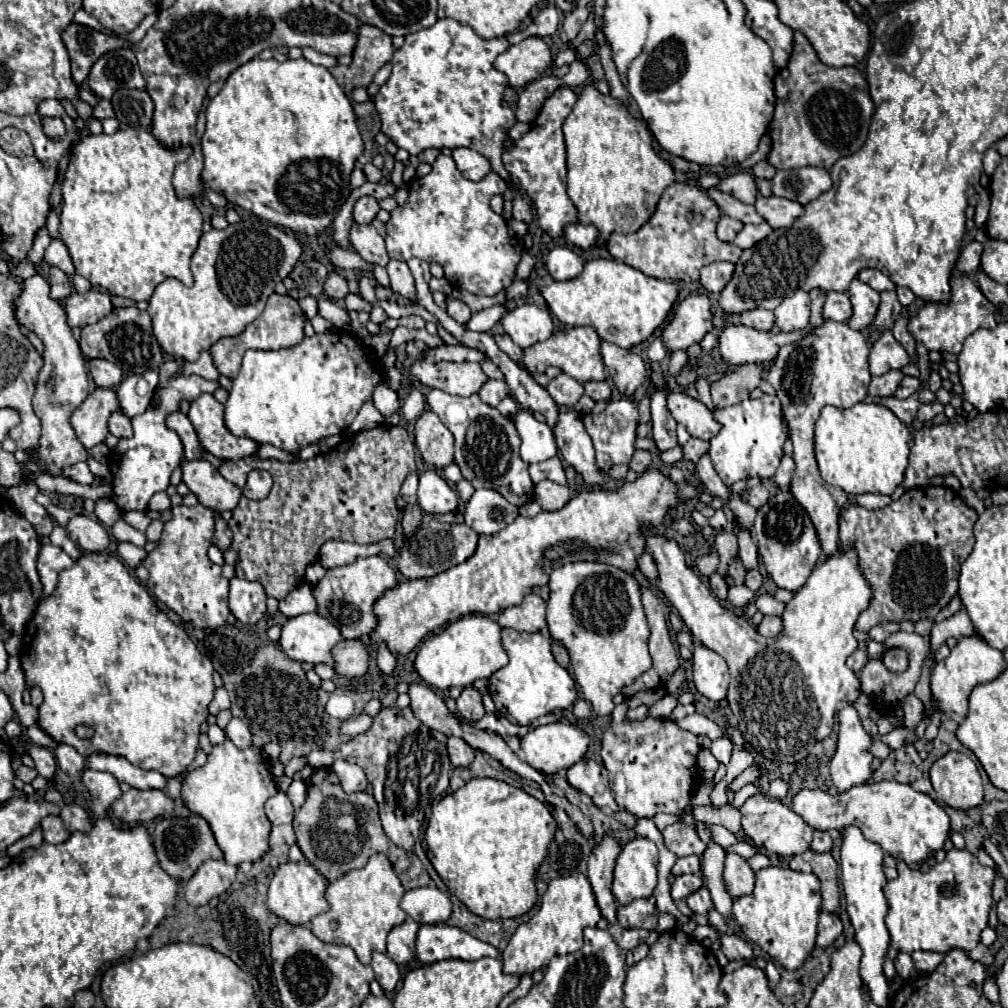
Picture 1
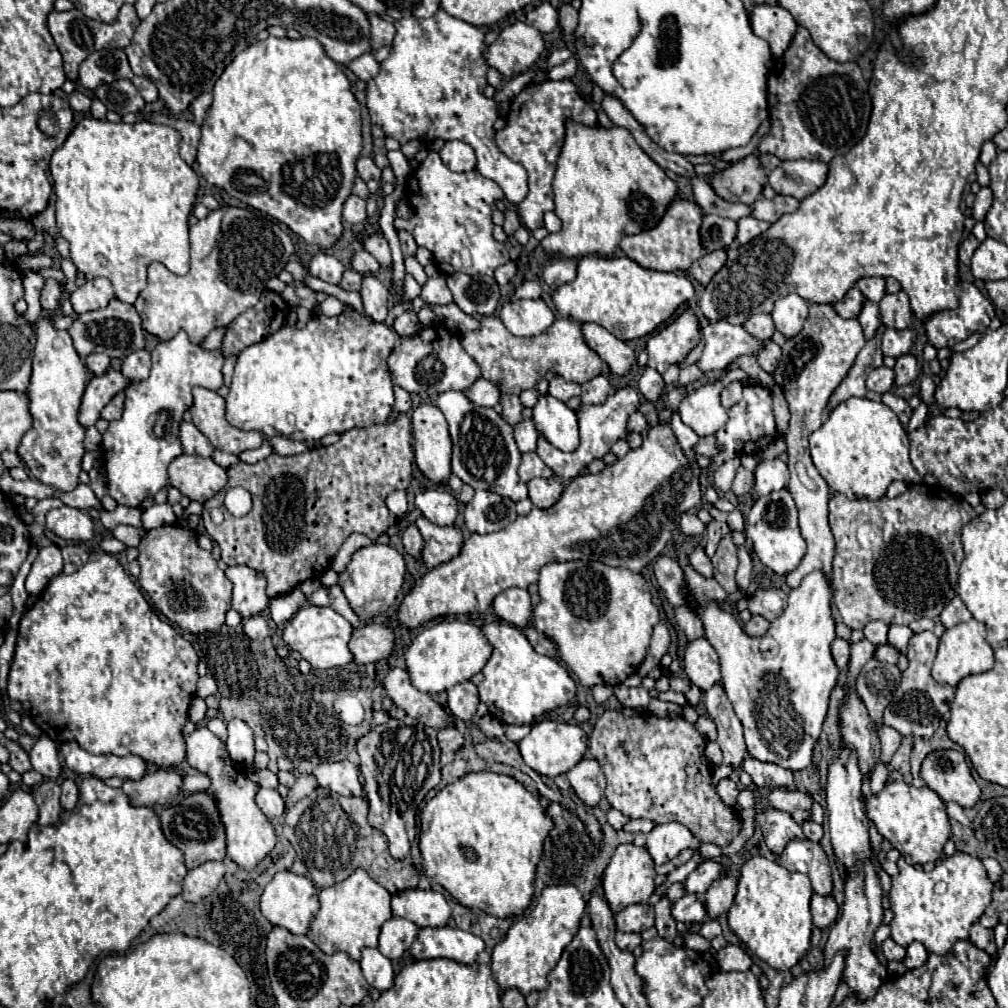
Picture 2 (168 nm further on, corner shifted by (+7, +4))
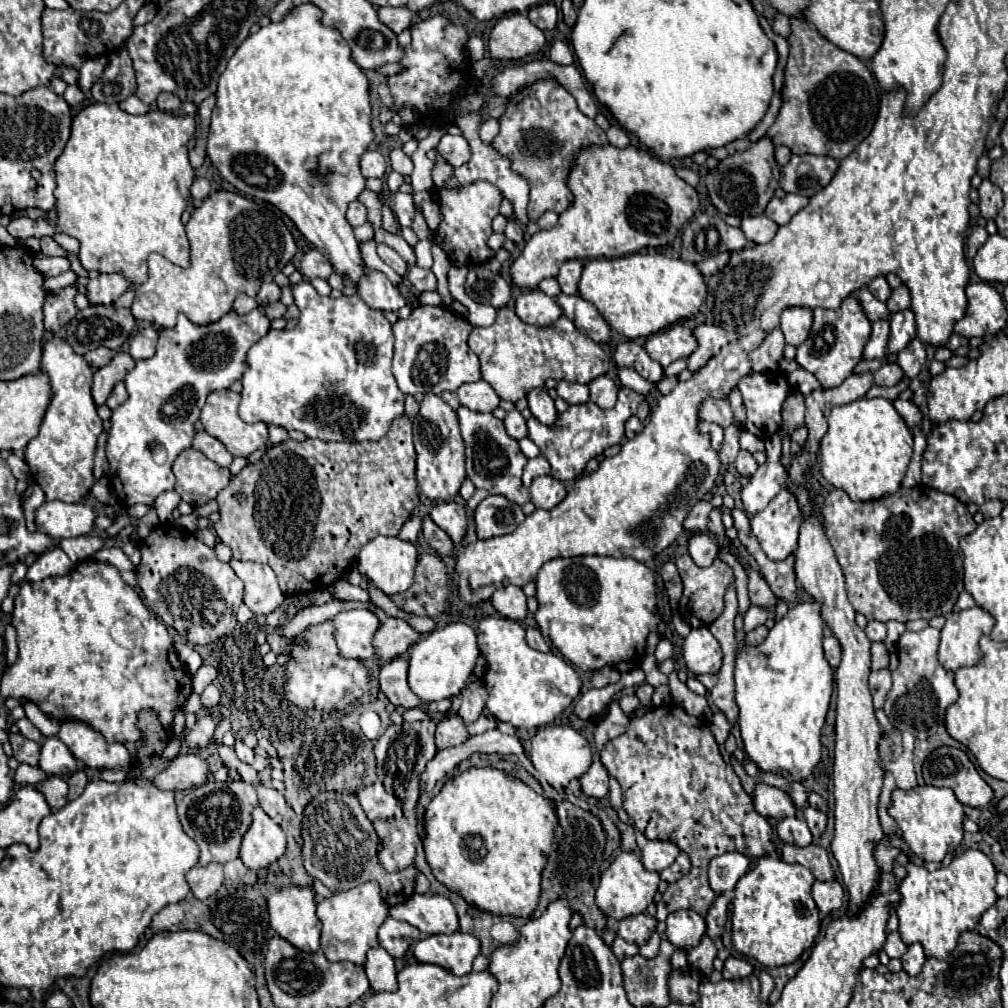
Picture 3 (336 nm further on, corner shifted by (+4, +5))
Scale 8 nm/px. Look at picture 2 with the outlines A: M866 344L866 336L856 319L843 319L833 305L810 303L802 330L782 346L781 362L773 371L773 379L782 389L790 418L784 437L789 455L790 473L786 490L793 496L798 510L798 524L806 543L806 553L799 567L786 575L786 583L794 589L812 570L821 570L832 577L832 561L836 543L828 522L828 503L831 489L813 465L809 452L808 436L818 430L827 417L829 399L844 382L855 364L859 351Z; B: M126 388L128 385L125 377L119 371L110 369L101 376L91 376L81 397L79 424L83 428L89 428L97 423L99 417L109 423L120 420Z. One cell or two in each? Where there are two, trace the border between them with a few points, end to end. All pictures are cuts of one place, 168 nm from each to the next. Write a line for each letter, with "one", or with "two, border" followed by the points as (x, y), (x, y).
A: one
B: two, border (123, 392), (117, 393), (100, 410), (100, 416)

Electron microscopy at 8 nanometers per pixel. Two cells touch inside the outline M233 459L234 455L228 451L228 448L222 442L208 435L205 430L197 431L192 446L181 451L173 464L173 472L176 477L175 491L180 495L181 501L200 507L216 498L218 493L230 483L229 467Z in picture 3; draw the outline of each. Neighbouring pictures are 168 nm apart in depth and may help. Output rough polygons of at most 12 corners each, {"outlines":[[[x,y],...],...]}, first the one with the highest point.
{"outlines":[[[205,430],[195,433],[192,446],[220,467],[229,468],[234,455]],[[193,446],[176,457],[175,491],[196,507],[231,480]]]}

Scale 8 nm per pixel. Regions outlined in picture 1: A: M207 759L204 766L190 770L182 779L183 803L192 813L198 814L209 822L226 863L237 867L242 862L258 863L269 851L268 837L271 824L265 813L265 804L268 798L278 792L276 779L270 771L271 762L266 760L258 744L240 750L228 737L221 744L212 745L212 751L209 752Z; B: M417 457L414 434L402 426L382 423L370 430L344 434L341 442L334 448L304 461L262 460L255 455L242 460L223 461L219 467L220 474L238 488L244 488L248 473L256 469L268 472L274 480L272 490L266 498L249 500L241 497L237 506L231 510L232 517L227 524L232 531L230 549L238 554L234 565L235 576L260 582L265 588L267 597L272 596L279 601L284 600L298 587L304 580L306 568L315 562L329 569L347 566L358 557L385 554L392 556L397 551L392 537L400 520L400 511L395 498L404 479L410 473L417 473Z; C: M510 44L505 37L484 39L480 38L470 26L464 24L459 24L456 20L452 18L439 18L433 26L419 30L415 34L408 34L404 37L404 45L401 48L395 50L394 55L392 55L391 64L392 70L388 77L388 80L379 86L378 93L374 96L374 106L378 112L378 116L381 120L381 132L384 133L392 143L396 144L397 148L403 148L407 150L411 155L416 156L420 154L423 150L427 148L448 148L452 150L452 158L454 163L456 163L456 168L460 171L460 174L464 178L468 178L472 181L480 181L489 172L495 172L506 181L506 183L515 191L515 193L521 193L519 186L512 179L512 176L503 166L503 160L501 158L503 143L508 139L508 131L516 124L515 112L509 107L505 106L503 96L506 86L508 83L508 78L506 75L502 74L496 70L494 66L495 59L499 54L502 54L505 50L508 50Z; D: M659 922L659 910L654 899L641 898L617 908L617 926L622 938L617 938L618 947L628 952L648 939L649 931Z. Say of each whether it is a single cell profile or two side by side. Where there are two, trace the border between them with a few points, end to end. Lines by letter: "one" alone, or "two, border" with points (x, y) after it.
A: one
B: two, border (391, 539), (386, 537), (371, 543), (330, 539), (318, 550), (319, 561)
C: two, border (452, 150), (455, 147), (461, 146), (475, 149), (489, 163), (491, 171)
D: two, border (621, 930), (632, 927), (648, 931)

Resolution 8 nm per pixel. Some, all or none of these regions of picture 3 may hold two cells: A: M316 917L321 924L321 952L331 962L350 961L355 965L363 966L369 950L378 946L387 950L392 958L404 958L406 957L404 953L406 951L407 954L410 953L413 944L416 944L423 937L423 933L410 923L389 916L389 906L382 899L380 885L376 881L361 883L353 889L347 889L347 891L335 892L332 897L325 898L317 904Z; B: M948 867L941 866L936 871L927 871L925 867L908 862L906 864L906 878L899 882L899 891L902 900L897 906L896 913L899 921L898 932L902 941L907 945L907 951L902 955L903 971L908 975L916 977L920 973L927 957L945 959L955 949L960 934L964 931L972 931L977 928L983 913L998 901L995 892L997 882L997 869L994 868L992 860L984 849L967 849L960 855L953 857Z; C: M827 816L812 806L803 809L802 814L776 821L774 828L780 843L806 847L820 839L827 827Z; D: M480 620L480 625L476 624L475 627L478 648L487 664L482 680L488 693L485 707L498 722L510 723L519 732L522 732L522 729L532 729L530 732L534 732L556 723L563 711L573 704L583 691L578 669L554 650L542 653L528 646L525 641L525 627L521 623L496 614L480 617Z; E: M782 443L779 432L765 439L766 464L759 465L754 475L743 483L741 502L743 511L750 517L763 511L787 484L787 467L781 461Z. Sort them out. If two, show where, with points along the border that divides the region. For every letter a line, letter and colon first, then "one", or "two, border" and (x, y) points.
A: two, border (389, 916), (377, 929), (376, 934), (379, 945)
B: two, border (907, 945), (911, 942), (917, 942), (927, 956)
C: two, border (801, 814), (812, 835), (813, 842)
D: one
E: one

